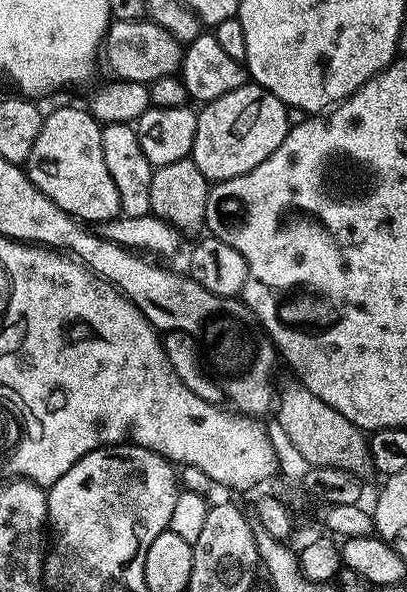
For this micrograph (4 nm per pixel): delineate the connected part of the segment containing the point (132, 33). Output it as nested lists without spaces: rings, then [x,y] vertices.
[[[147,18],[138,20],[116,19],[106,29],[107,58],[116,77],[132,80],[135,84],[150,85],[152,80],[162,76],[173,76],[180,71],[185,53],[184,45],[170,32]]]

